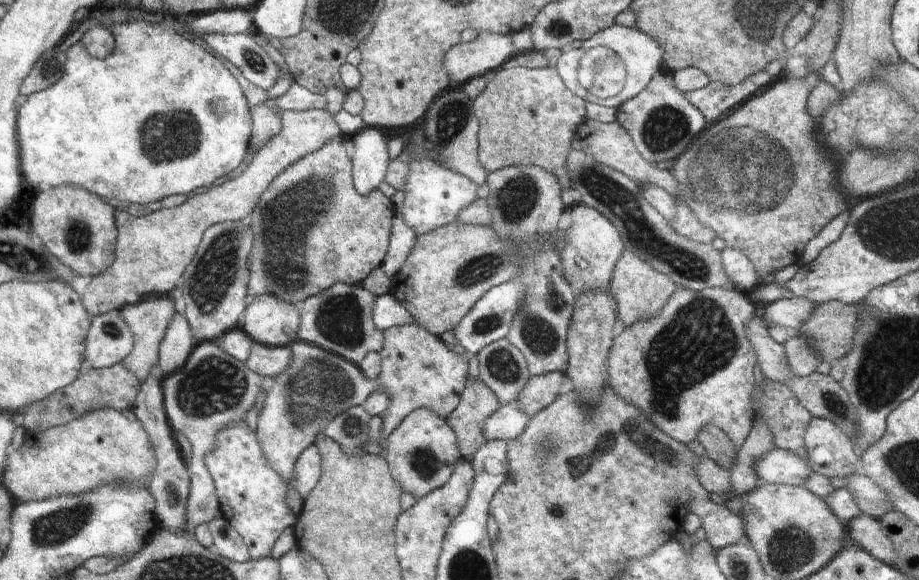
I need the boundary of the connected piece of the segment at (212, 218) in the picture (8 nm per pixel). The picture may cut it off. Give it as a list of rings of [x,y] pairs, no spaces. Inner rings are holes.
[[[326,110],[281,111],[280,121],[282,130],[278,136],[253,155],[239,176],[227,179],[220,186],[213,185],[191,194],[181,206],[162,208],[140,218],[131,216],[123,208],[115,210],[115,263],[105,274],[92,277],[81,298],[91,318],[121,310],[127,305],[128,292],[135,292],[138,299],[155,292],[177,296],[184,270],[192,262],[208,228],[225,221],[247,221],[257,208],[260,196],[284,170],[304,156],[321,150],[326,140],[341,134],[332,114]]]

